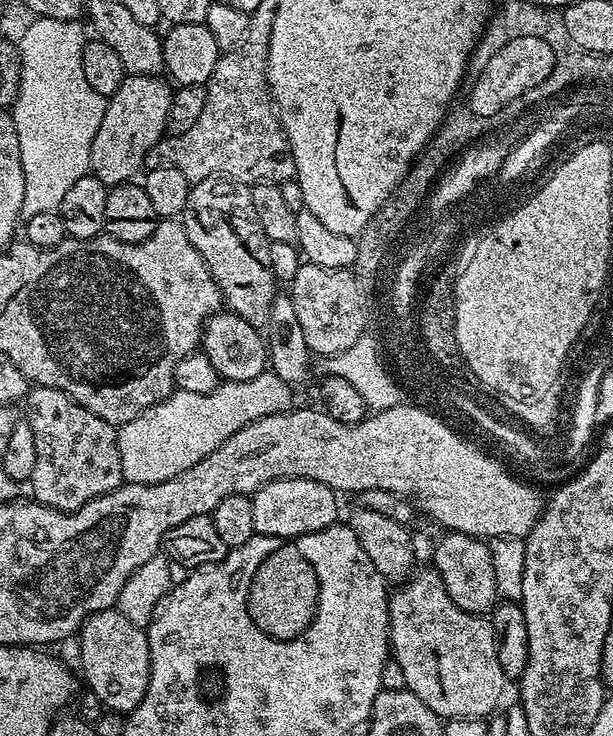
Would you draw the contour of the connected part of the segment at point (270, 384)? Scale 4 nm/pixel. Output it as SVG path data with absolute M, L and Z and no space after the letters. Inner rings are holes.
M265 370L258 378L250 378L246 382L233 380L222 382L210 394L190 394L189 392L173 391L172 395L160 404L150 406L138 418L119 425L116 441L122 458L122 474L130 484L161 484L170 478L180 476L190 466L202 462L206 454L214 454L238 430L242 430L250 422L273 416L275 412L286 412L293 407L293 389L275 375Z

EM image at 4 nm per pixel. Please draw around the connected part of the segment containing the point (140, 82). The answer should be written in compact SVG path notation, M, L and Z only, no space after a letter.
M125 75L122 86L118 86L113 96L107 97L108 105L106 114L102 114L102 126L98 126L98 134L94 134L90 169L91 175L97 176L104 185L135 181L138 173L145 167L144 159L148 152L150 156L165 135L173 89L168 88L167 79L160 79L159 75Z

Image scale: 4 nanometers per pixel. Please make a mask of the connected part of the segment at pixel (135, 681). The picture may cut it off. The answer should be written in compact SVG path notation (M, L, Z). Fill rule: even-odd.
M119 607L95 612L85 620L78 633L80 668L87 691L104 703L109 712L127 714L142 702L150 682L150 650L148 634L141 625L130 622ZM84 671L84 676L83 672Z

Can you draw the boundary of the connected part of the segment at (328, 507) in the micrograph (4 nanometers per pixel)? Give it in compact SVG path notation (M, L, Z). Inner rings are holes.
M290 478L271 480L252 496L254 506L254 530L257 536L273 536L281 541L295 540L297 536L314 534L318 530L326 530L337 523L337 493L322 482L314 482L306 478Z

